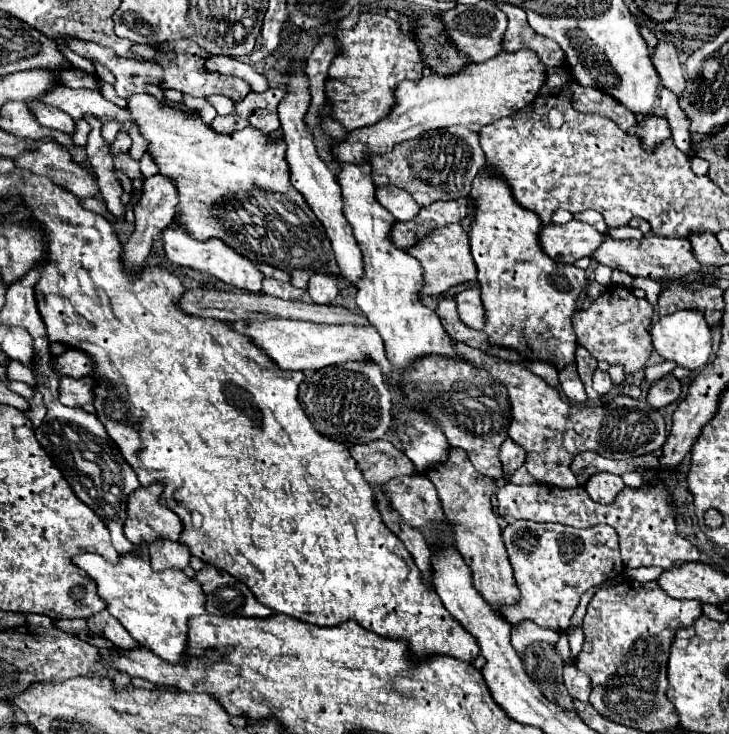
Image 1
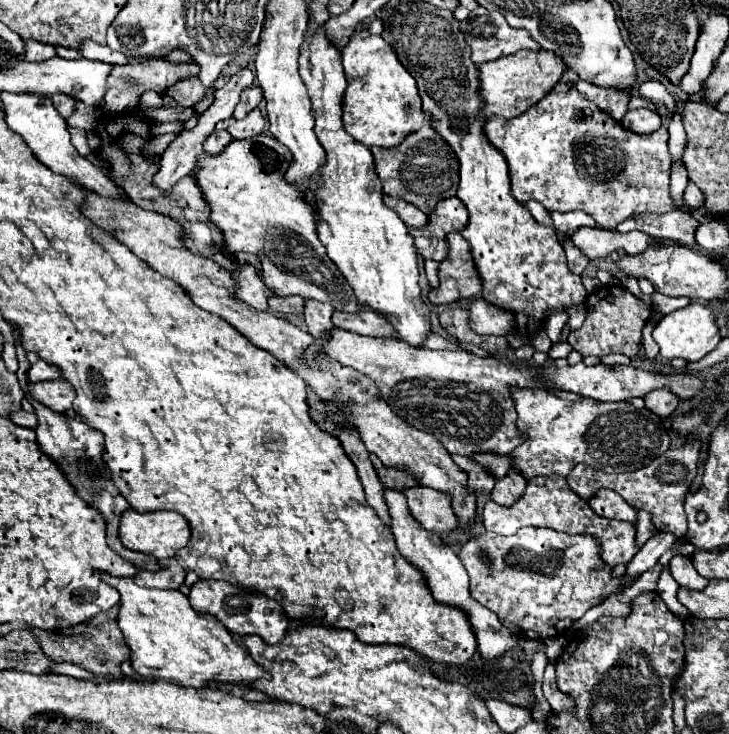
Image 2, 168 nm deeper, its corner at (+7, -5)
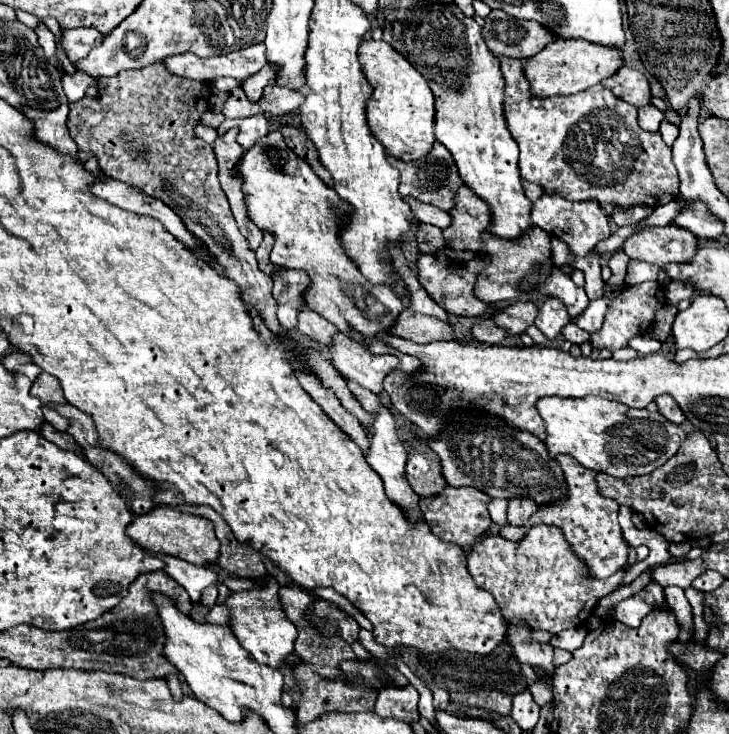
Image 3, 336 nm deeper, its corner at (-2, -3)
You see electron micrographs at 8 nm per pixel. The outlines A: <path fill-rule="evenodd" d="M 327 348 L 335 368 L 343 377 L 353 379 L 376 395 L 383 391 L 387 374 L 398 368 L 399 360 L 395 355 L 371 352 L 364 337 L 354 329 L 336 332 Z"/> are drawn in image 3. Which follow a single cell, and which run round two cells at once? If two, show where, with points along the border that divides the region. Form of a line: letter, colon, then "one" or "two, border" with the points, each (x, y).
A: one

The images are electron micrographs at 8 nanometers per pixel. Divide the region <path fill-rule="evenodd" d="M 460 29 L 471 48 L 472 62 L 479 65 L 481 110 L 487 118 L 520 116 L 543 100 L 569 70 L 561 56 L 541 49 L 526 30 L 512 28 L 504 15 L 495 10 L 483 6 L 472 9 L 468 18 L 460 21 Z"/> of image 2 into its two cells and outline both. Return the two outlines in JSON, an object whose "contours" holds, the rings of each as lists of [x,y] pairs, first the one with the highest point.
{"contours":[[[[483,6],[470,11],[466,20],[460,21],[461,32],[464,33],[466,43],[471,48],[471,59],[474,64],[480,65],[484,62],[498,60],[505,56],[519,52],[522,49],[538,51],[541,49],[532,36],[523,29],[512,28],[506,22],[504,15],[495,10],[490,11]]],[[[522,49],[519,52],[479,65],[481,110],[487,118],[514,118],[528,110],[560,83],[569,66],[554,51]]]]}

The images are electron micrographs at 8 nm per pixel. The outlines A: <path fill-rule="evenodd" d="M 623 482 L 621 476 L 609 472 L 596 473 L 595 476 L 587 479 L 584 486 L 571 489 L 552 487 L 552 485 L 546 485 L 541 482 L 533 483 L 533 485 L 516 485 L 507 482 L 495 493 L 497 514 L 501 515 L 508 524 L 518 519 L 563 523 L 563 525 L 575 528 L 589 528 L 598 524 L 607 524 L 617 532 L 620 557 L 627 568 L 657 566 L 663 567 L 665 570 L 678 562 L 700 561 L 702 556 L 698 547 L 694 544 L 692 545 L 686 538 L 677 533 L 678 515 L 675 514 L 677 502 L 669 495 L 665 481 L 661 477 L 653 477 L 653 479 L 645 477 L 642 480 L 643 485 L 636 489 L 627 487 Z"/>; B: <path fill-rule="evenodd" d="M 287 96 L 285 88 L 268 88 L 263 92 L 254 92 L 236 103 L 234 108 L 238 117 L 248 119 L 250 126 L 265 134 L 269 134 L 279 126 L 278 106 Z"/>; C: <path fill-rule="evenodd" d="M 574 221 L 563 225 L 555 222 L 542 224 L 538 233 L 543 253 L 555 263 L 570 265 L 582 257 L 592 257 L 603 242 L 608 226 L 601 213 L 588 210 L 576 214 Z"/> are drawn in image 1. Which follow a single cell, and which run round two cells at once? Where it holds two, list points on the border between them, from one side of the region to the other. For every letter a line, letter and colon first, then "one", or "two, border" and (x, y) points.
A: two, border (625, 485), (607, 503), (594, 500), (584, 490), (584, 486)
B: one
C: two, border (575, 220), (586, 222), (602, 234)

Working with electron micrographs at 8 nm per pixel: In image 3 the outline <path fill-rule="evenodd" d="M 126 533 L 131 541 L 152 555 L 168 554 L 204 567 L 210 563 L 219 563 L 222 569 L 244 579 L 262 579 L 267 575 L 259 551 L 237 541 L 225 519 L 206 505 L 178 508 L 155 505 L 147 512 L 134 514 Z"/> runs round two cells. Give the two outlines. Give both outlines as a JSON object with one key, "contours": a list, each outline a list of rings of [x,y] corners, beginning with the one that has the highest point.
{"contours":[[[[155,505],[147,512],[134,514],[126,533],[131,541],[152,555],[168,554],[204,567],[208,567],[210,563],[218,563],[220,542],[212,522],[202,516],[178,510],[176,507]]],[[[196,505],[178,507],[178,510],[202,516],[202,518],[212,522],[215,534],[220,542],[218,563],[222,569],[244,579],[262,579],[267,575],[259,551],[246,545],[246,543],[237,541],[225,519],[221,518],[217,512],[214,512],[213,508],[206,505]]]]}

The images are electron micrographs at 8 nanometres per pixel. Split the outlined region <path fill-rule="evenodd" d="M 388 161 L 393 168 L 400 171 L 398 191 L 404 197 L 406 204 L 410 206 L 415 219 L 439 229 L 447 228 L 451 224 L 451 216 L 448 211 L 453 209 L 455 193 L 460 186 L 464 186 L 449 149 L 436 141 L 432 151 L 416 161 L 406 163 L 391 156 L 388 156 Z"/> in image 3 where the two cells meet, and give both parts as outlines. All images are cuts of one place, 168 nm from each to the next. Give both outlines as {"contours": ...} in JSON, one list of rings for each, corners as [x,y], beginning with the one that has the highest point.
{"contours":[[[[434,142],[432,151],[416,161],[406,163],[391,156],[388,156],[388,161],[393,168],[400,171],[398,191],[400,191],[402,197],[412,196],[416,200],[437,206],[443,211],[452,211],[455,193],[464,184],[461,177],[459,177],[459,171],[452,154],[441,142]]],[[[412,196],[404,197],[404,201],[410,206],[415,219],[420,223],[432,225],[439,229],[447,228],[451,224],[451,216],[448,211],[443,211],[437,206],[416,200]]]]}

